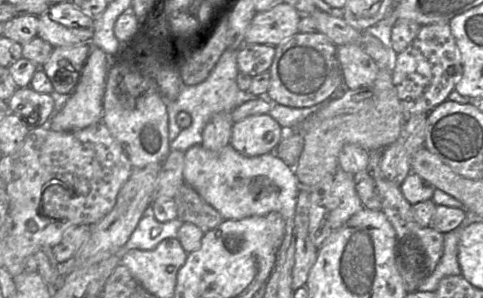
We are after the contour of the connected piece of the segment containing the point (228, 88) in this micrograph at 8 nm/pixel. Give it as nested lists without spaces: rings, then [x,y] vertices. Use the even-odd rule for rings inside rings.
[[[227,48],[204,81],[192,86],[182,85],[178,97],[173,101],[167,101],[171,149],[185,152],[194,145],[200,145],[205,125],[213,115],[220,112],[231,112],[243,103],[257,98],[249,91],[243,91],[238,87],[236,81],[239,72],[237,65],[238,51],[239,49]],[[180,112],[187,112],[191,115],[192,124],[187,129],[181,130],[177,124],[176,117]]]

